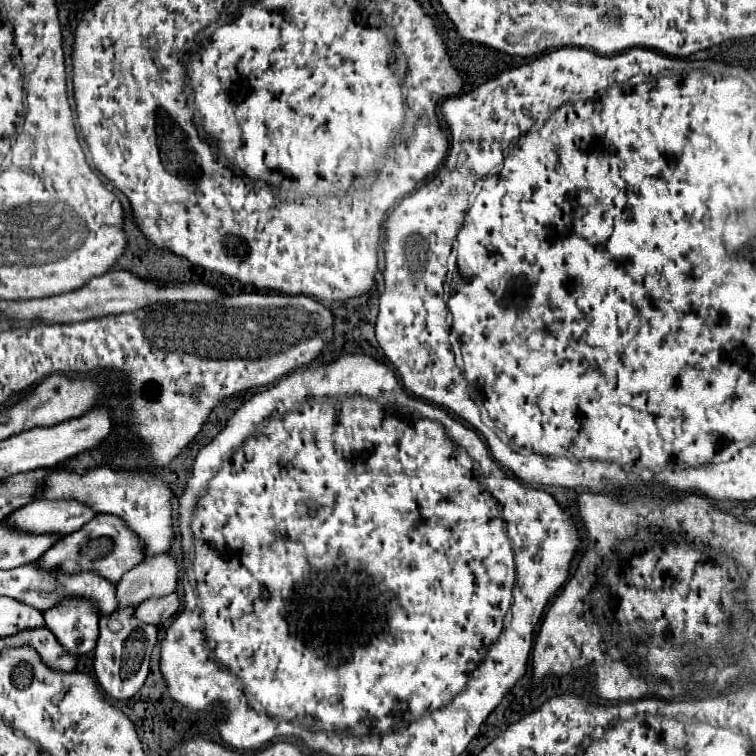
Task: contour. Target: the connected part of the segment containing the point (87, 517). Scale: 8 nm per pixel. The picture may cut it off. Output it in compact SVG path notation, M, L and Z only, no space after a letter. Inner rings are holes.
M37 499L31 505L25 505L23 509L17 509L7 521L15 523L17 529L27 529L31 533L63 533L69 535L77 529L81 529L83 523L89 523L97 513L87 507L81 501L71 501L71 499Z

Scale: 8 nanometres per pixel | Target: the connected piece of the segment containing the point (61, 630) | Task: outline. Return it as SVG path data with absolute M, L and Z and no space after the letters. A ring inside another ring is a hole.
M69 595L59 605L47 609L47 613L43 611L43 617L45 625L67 651L85 655L95 649L99 635L99 609L95 607L95 601L79 595Z

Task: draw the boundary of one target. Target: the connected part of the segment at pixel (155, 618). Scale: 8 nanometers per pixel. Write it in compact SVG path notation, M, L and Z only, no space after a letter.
M171 593L171 595L151 597L151 599L143 601L143 605L139 605L135 609L135 617L143 623L161 625L161 623L169 621L179 609L181 609L181 599L177 593Z

